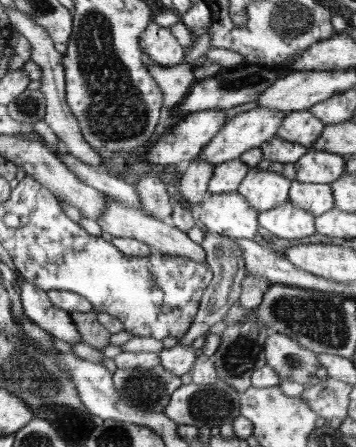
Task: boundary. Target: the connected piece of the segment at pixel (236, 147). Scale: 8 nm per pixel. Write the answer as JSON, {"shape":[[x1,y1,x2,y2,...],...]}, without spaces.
{"shape":[[255,107,237,114,232,119,227,119,221,131,200,151,198,157,203,161,211,162,214,166,239,159,247,150,258,148,267,140,277,134,278,127,284,120,287,112,266,107]]}

